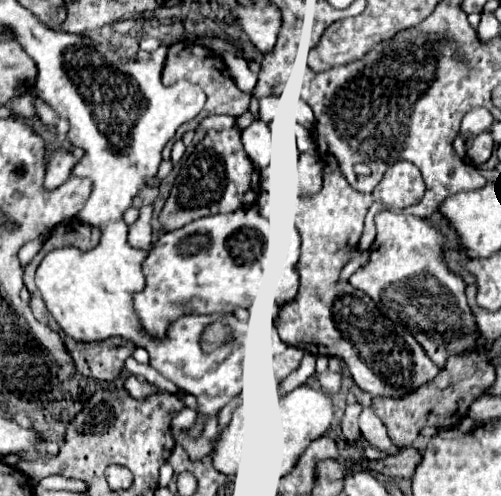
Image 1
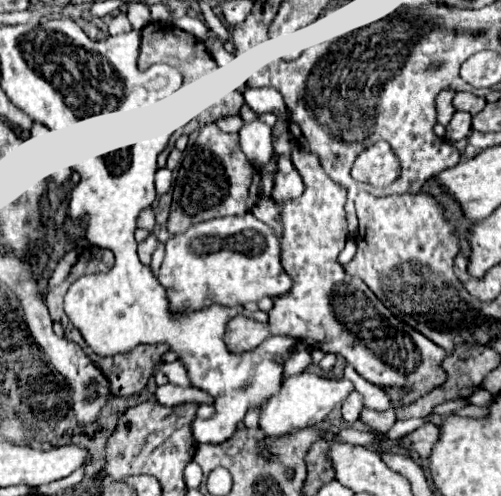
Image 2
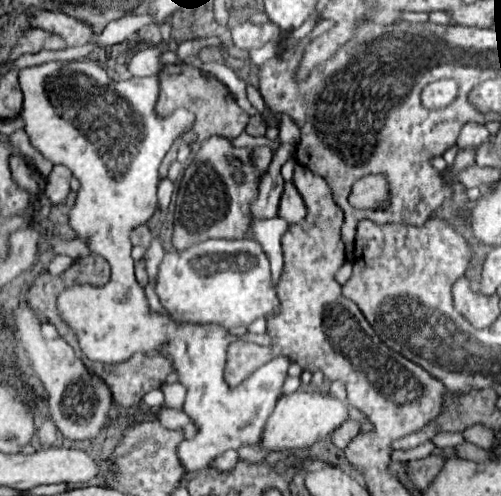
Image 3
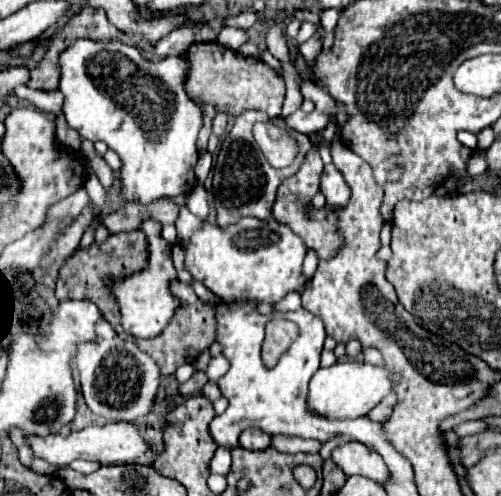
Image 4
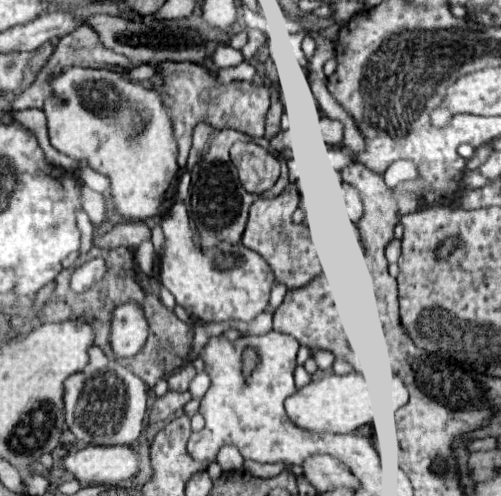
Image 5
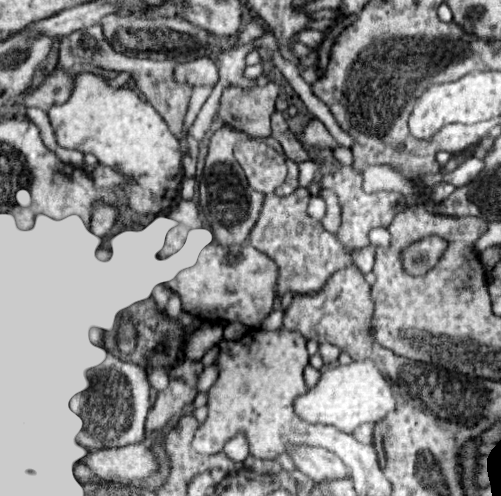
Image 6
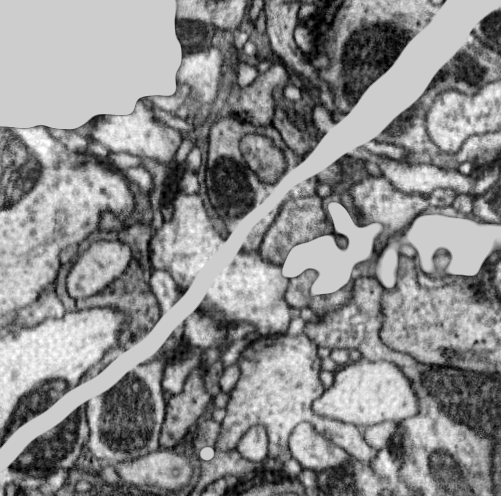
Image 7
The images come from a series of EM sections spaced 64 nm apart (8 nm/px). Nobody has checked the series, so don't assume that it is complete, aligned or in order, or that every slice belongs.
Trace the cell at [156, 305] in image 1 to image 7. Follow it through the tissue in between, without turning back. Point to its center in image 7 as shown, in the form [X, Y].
[232, 286]

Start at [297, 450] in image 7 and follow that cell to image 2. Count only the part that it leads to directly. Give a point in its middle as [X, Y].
[361, 469]

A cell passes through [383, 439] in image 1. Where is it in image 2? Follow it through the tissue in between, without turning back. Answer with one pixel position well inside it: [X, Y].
[376, 399]

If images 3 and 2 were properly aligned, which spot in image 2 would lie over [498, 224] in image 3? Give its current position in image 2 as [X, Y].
[495, 186]

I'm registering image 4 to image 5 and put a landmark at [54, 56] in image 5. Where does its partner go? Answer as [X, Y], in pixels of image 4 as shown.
[72, 35]

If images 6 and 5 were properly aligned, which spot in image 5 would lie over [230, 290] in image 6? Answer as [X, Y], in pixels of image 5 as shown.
[223, 292]

